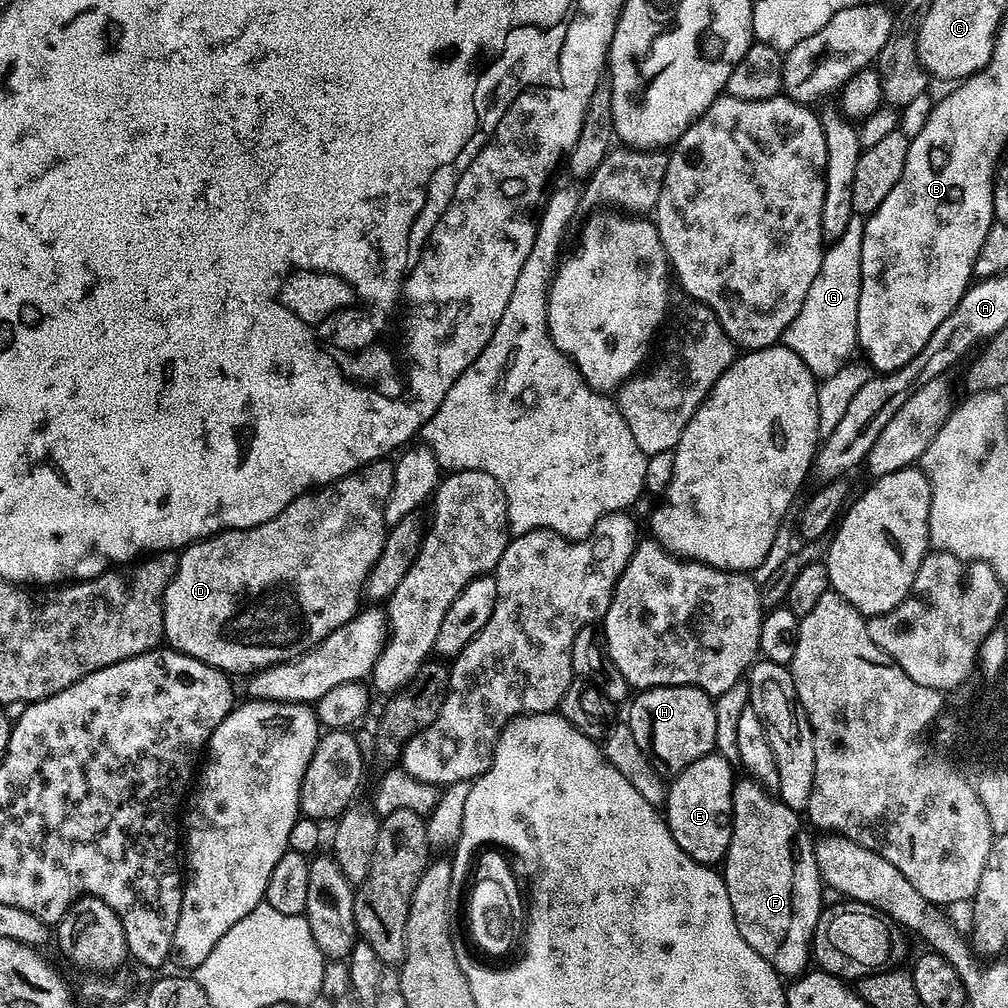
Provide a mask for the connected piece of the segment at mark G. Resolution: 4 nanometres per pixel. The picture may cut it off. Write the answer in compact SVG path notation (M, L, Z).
M853 214L848 222L848 225L846 226L844 233L842 233L838 239L831 241L831 243L825 247L819 259L820 269L818 270L818 274L814 278L814 282L810 282L810 290L806 290L806 298L802 302L802 306L798 310L793 321L790 322L790 324L786 326L784 330L782 337L782 343L784 347L794 350L794 354L798 354L798 358L800 358L802 362L806 364L809 370L811 370L813 376L817 378L832 376L834 373L836 373L836 371L838 371L839 368L841 368L841 366L846 363L849 357L851 357L848 355L850 355L852 351L855 353L858 348L856 342L856 327L858 326L858 294L860 293L860 271L862 270L862 234L864 233L864 222L865 217Z

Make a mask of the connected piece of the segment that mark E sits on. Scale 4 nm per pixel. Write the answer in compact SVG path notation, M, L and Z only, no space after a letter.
M709 754L690 762L667 785L668 829L680 849L698 864L716 866L724 859L732 833L733 765L726 757Z

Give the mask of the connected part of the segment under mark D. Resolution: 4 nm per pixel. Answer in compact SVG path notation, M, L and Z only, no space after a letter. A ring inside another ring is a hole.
M384 458L375 460L373 464L366 464L356 472L351 472L349 476L343 476L330 484L321 484L302 493L286 506L286 510L282 510L282 514L270 518L270 522L262 522L253 528L230 528L226 532L217 532L215 536L198 540L183 549L176 562L176 572L164 587L164 640L176 651L185 652L190 658L198 658L198 662L206 662L219 672L251 674L259 672L261 668L268 668L272 664L280 664L283 660L299 656L315 644L321 644L334 630L351 620L361 607L364 583L378 554L382 554L384 545L386 525L383 510L390 494L391 482L394 481L393 465L386 461Z

